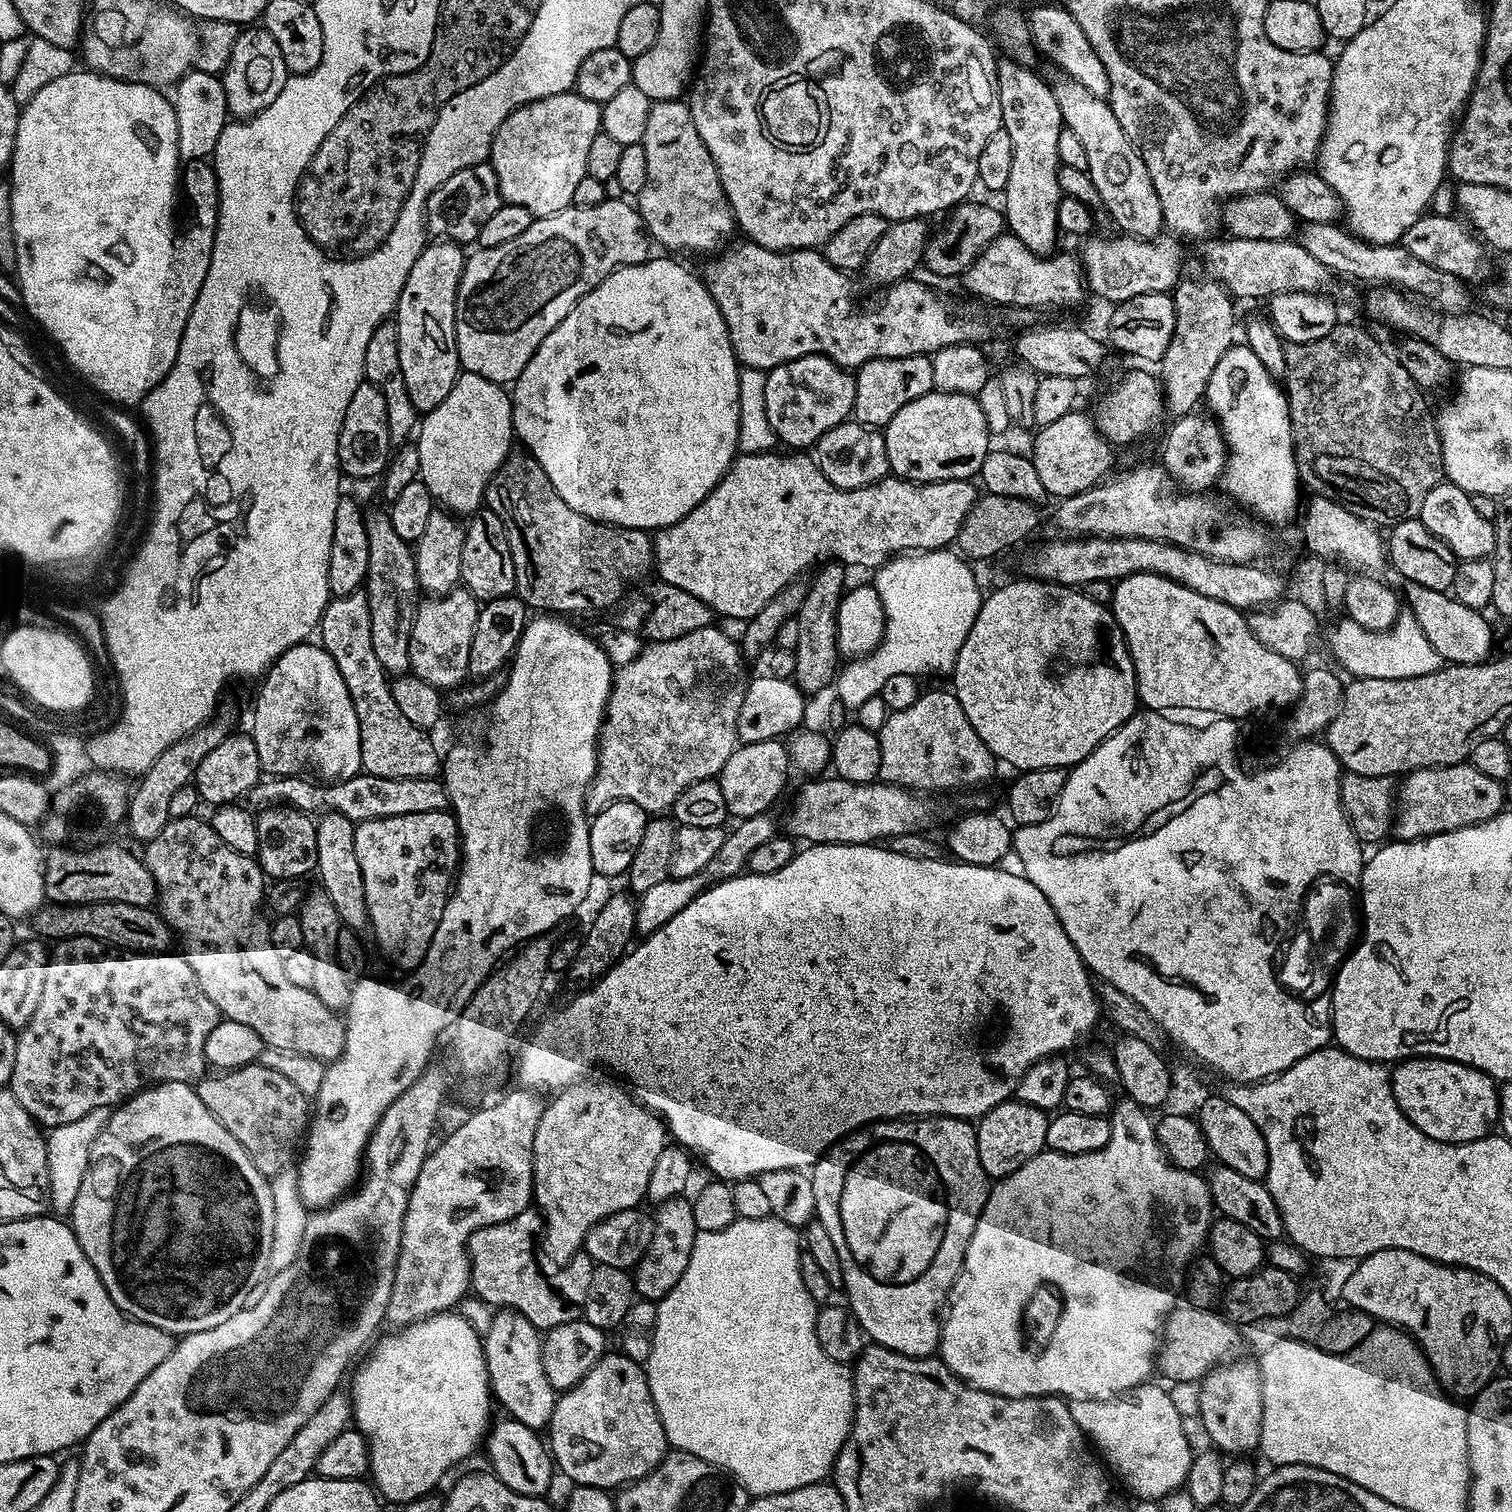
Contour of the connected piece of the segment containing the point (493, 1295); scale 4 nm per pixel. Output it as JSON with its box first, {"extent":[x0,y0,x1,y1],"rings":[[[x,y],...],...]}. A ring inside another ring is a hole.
{"extent":[468,1206,594,1330],"rings":[[[530,1206],[522,1214],[510,1218],[506,1222],[498,1222],[494,1226],[482,1226],[482,1230],[474,1230],[474,1234],[468,1240],[468,1261],[472,1267],[471,1291],[479,1299],[489,1306],[497,1309],[512,1308],[518,1314],[530,1318],[535,1328],[547,1330],[554,1326],[562,1326],[566,1322],[574,1322],[581,1319],[586,1306],[586,1290],[590,1290],[590,1278],[594,1262],[588,1257],[588,1253],[581,1250],[568,1261],[568,1284],[576,1291],[576,1300],[567,1300],[558,1289],[552,1288],[552,1284],[540,1273],[536,1265],[538,1260],[538,1237],[544,1231],[544,1217],[535,1207]]]}

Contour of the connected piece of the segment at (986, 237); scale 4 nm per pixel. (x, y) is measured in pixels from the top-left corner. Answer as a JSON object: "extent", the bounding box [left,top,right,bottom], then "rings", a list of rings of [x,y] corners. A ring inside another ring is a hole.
{"extent":[923,202,1006,277],"rings":[[[965,202],[956,205],[947,213],[948,221],[941,232],[933,231],[924,247],[923,267],[929,268],[936,276],[963,277],[968,268],[993,244],[999,236],[1005,235],[1006,221],[1003,211],[992,204],[972,204]]]}

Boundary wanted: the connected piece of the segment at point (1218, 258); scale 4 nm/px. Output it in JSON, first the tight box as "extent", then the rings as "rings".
{"extent":[1203,238,1330,300],"rings":[[[1212,238],[1203,245],[1204,264],[1209,268],[1211,279],[1219,280],[1233,297],[1241,296],[1244,300],[1271,298],[1283,292],[1320,292],[1328,284],[1330,273],[1310,250],[1303,248],[1295,239],[1287,240],[1251,240],[1250,238]]]}

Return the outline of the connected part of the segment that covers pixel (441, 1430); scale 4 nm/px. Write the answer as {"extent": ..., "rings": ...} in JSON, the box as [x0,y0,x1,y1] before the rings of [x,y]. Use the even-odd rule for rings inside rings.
{"extent":[350,1310,494,1506],"rings":[[[449,1310],[440,1312],[437,1316],[430,1316],[426,1320],[419,1320],[408,1324],[404,1328],[396,1328],[393,1336],[388,1336],[372,1353],[369,1351],[363,1357],[364,1365],[356,1372],[352,1380],[352,1392],[350,1391],[350,1407],[354,1417],[354,1424],[364,1436],[368,1444],[368,1467],[370,1469],[370,1480],[375,1491],[385,1501],[393,1500],[397,1506],[412,1503],[433,1491],[432,1487],[451,1470],[455,1464],[460,1464],[476,1447],[485,1443],[490,1431],[490,1421],[493,1419],[494,1397],[488,1382],[488,1367],[484,1357],[484,1342],[481,1333],[477,1332],[475,1326],[469,1322],[459,1311]]]}

